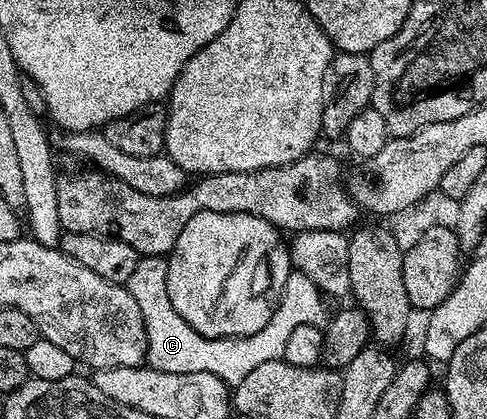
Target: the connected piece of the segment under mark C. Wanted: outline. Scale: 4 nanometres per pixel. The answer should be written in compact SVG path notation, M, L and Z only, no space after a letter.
M144 256L137 261L134 273L126 284L130 296L134 296L134 300L138 303L142 320L146 324L147 365L158 372L178 374L210 372L222 379L228 387L234 388L253 368L259 368L270 360L283 359L286 340L293 334L294 328L298 328L298 324L323 327L330 314L330 310L324 307L325 295L314 281L303 272L292 269L284 285L280 304L272 319L266 324L266 328L254 332L249 338L207 338L194 332L194 328L190 328L190 324L186 324L186 320L182 320L178 312L174 312L174 304L170 304L170 296L166 292L167 271L167 257Z

